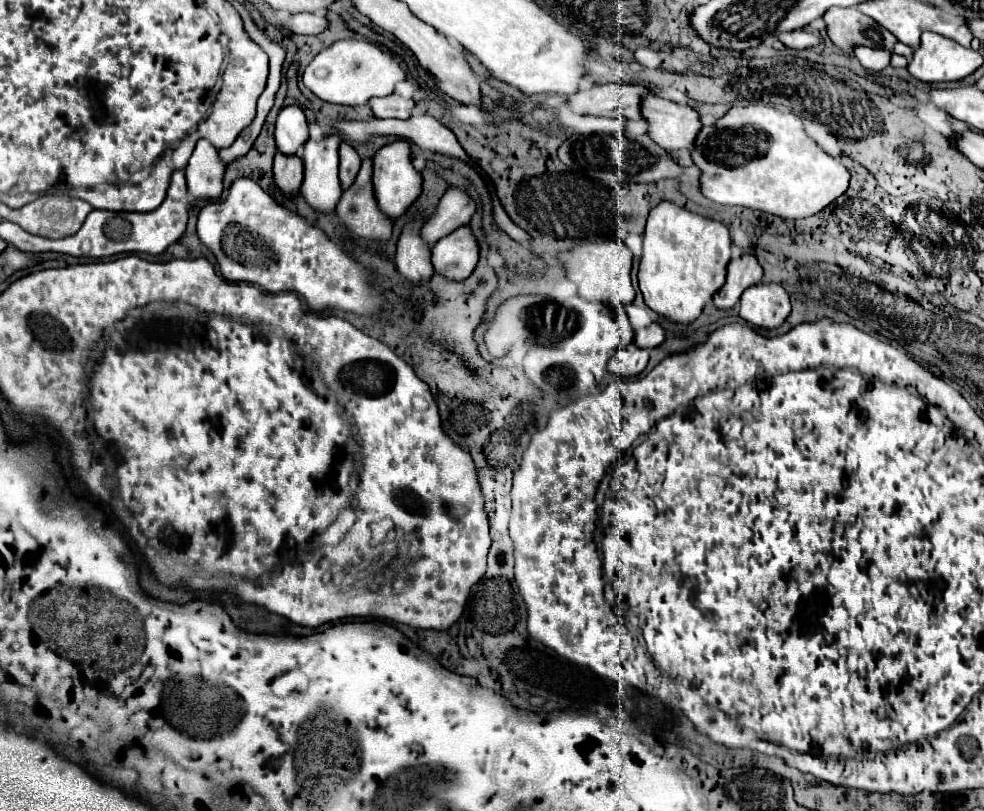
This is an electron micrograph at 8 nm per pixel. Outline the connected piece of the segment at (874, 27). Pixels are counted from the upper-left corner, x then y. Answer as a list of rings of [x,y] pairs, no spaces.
[[[833,7],[823,15],[823,19],[827,25],[829,39],[847,55],[853,53],[853,45],[865,45],[871,49],[891,49],[897,41],[887,29],[879,27],[877,21],[861,15],[857,7]]]

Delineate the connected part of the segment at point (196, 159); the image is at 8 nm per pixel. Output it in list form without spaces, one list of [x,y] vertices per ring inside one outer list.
[[[199,139],[189,165],[185,167],[185,179],[191,197],[217,201],[223,191],[223,173],[225,165],[221,165],[217,149],[207,139]]]

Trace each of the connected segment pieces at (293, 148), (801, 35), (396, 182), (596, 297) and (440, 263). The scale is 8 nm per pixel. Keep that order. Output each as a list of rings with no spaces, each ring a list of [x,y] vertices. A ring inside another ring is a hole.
[[[285,107],[275,125],[275,143],[279,153],[299,153],[309,139],[305,113],[299,107]]]
[[[789,31],[789,33],[781,33],[779,41],[787,47],[787,49],[805,49],[809,45],[817,45],[819,37],[811,35],[807,31]]]
[[[395,141],[375,153],[375,157],[373,157],[373,189],[375,189],[377,207],[391,221],[399,219],[407,211],[407,207],[417,199],[417,195],[421,193],[421,175],[411,165],[407,141]]]
[[[599,241],[599,243],[583,243],[561,255],[567,277],[577,285],[579,295],[585,301],[601,301],[609,307],[627,307],[635,299],[635,289],[631,285],[631,251],[627,245],[619,241]]]
[[[459,227],[431,247],[435,273],[449,281],[465,281],[479,259],[479,247],[469,227]]]

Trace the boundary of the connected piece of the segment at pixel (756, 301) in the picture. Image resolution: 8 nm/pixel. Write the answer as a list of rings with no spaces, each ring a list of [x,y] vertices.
[[[753,285],[741,297],[739,317],[757,329],[777,329],[791,313],[789,295],[781,285]]]

